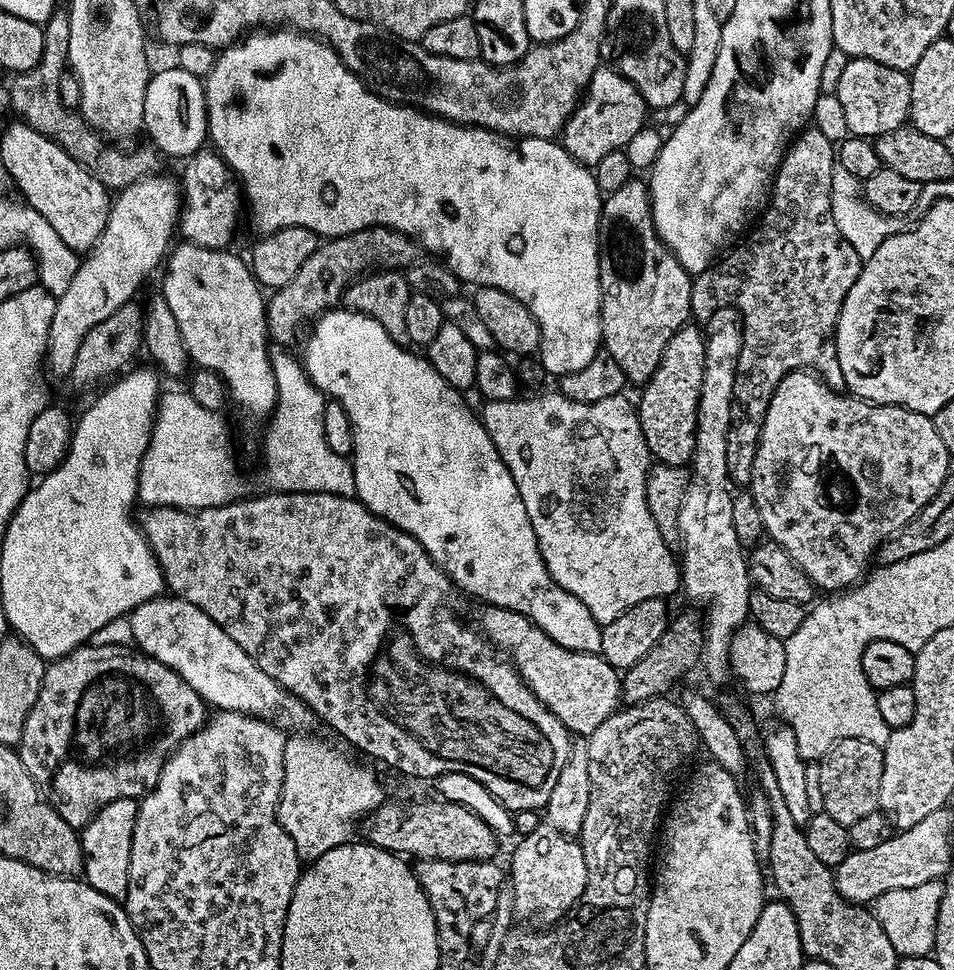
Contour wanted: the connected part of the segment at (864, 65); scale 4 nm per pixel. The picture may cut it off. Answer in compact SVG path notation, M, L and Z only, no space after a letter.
M849 59L835 92L846 113L849 133L853 137L875 138L905 127L909 123L911 85L908 72L899 72L897 68L882 66L882 62L873 60Z

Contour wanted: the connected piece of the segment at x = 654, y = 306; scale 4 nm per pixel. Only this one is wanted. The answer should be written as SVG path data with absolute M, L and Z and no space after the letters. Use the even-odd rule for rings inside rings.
M631 178L624 186L618 190L605 195L600 206L600 274L598 277L598 336L602 341L603 351L614 358L614 362L618 362L618 366L622 368L622 374L625 381L632 380L637 386L643 386L648 383L648 379L654 374L654 370L658 370L658 362L662 358L662 350L666 350L666 346L674 338L674 334L682 325L689 323L692 316L692 307L690 306L690 294L692 293L693 277L681 266L674 254L660 240L658 230L654 226L654 218L652 217L652 203L648 197L648 186L643 179Z

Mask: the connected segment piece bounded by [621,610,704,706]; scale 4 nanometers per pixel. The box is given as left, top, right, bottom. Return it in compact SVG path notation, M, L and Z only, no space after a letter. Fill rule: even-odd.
M694 610L676 615L669 621L669 626L652 650L633 667L627 669L621 677L621 699L625 705L641 704L656 696L667 695L676 681L688 673L703 655L704 630L701 615Z

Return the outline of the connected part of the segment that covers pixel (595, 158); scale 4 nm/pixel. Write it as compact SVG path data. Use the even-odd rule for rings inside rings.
M607 66L594 70L588 83L588 89L580 97L580 103L565 122L562 133L564 149L578 163L585 166L595 166L610 151L624 149L638 134L638 130L646 127L644 115L649 115L650 109L638 94L634 82L630 82L622 74L618 74Z

